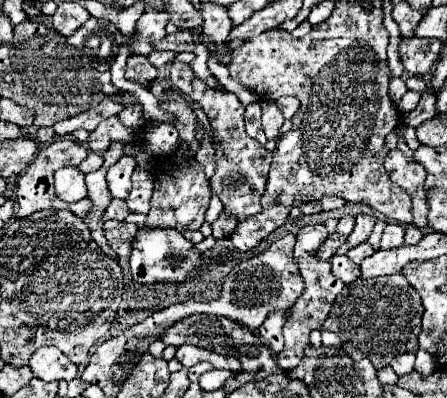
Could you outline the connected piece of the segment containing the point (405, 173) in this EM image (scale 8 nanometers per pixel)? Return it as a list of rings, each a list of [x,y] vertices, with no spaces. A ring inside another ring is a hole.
[[[393,149],[387,153],[385,169],[391,181],[409,193],[413,201],[413,225],[423,229],[427,225],[427,203],[425,203],[425,191],[423,191],[423,183],[427,175],[425,167],[417,161],[407,159],[401,151]]]

